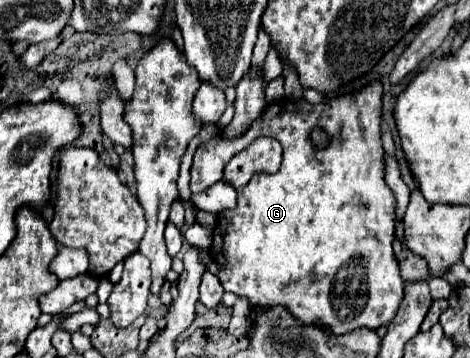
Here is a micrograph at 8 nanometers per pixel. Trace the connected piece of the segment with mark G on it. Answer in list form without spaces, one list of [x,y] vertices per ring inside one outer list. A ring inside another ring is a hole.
[[[371,82],[367,88],[359,90],[359,92],[353,92],[353,94],[343,94],[343,96],[335,96],[329,100],[329,104],[307,104],[305,100],[299,102],[301,108],[271,108],[267,106],[261,114],[259,120],[253,122],[253,126],[239,138],[235,140],[221,140],[221,136],[205,142],[199,146],[199,150],[195,152],[195,158],[193,158],[193,166],[191,166],[191,190],[193,192],[203,192],[207,190],[209,186],[213,186],[215,182],[221,180],[221,170],[225,168],[227,160],[235,154],[235,152],[241,152],[243,148],[247,148],[255,138],[261,138],[261,136],[269,136],[269,138],[275,138],[281,146],[283,146],[283,164],[281,164],[281,170],[277,174],[259,174],[259,176],[253,176],[251,182],[243,188],[239,188],[237,192],[237,206],[235,210],[221,210],[217,214],[217,226],[213,230],[215,238],[213,238],[213,244],[211,244],[211,258],[221,266],[219,268],[219,282],[221,286],[225,288],[225,292],[233,292],[237,296],[243,296],[249,300],[249,304],[257,310],[267,310],[267,308],[275,308],[275,306],[283,306],[287,308],[295,320],[299,324],[307,324],[307,326],[321,326],[327,334],[331,336],[341,336],[341,334],[347,334],[347,332],[353,332],[353,330],[359,330],[359,328],[369,328],[369,330],[377,330],[379,326],[383,324],[389,324],[393,318],[395,318],[395,310],[399,308],[401,300],[403,300],[403,280],[401,280],[401,274],[399,274],[399,264],[395,260],[395,254],[393,254],[393,238],[395,238],[395,196],[391,192],[391,188],[385,184],[385,176],[383,176],[383,144],[381,144],[381,84],[379,82]],[[315,126],[321,126],[329,136],[331,136],[331,144],[323,150],[311,146],[311,140],[309,140],[309,132],[315,128]]]

